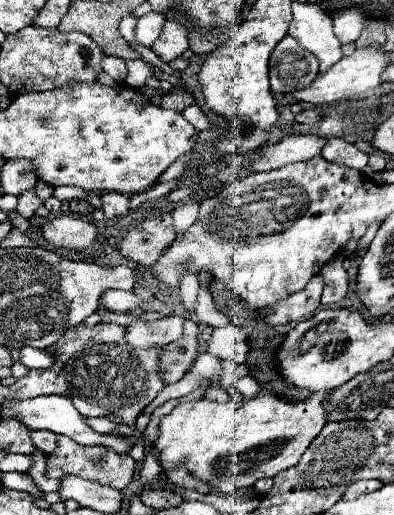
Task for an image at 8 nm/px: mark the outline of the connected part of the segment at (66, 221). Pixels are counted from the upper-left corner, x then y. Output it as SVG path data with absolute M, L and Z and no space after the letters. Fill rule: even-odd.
M61 216L43 226L43 236L53 248L83 252L97 238L97 228L79 216Z

